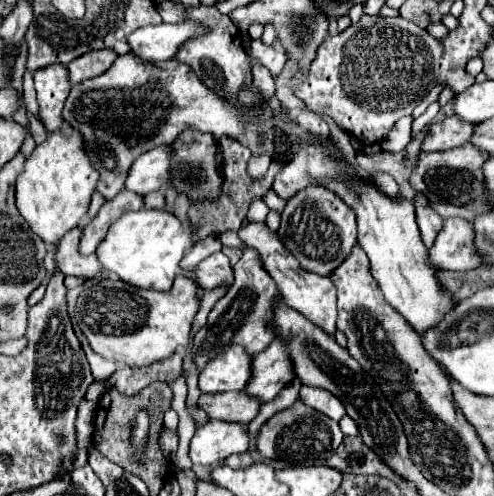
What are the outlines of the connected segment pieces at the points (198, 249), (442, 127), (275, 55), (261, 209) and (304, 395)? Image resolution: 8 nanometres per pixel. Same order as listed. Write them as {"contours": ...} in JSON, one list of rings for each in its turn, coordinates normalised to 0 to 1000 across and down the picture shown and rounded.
{"contours":[[[[423,476],[395,490],[366,524],[364,538],[370,544],[370,552],[401,573],[393,544],[411,522],[435,508],[447,506],[447,502],[449,490],[439,476]]],[[[921,232],[901,236],[897,244],[881,244],[868,252],[864,272],[852,288],[852,304],[901,304],[917,296],[933,296],[949,284],[949,272],[957,272],[953,248],[933,248]]],[[[516,79],[508,87],[508,111],[516,119],[524,119],[528,131],[536,131],[549,143],[549,151],[569,147],[569,139],[577,135],[577,123],[581,123],[581,111],[573,103],[536,91],[528,79]]],[[[512,401],[504,429],[500,429],[500,442],[504,446],[536,446],[540,429],[545,429],[545,417],[532,409],[532,401]]],[[[609,776],[605,784],[605,804],[646,829],[646,833],[658,833],[662,841],[686,849],[694,837],[698,837],[698,825],[690,821],[690,808],[678,800],[678,796],[666,796],[666,788],[658,784],[642,784],[642,780],[621,780],[621,776]]]]}

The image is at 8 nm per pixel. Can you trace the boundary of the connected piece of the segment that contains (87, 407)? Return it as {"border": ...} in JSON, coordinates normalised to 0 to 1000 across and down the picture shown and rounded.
{"border":[[[176,804],[164,808],[156,849],[152,849],[152,881],[156,881],[156,921],[144,933],[144,950],[156,942],[168,942],[176,933],[176,901],[188,877],[188,837],[192,837],[192,817]]]}

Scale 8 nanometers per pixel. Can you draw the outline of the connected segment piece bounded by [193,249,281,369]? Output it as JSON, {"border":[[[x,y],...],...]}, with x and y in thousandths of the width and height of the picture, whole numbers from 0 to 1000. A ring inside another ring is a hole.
{"border":[[[496,502],[488,526],[472,538],[476,546],[476,571],[464,579],[464,587],[435,611],[435,619],[423,631],[419,655],[399,671],[391,716],[399,724],[403,744],[431,720],[447,716],[468,700],[468,692],[488,696],[504,716],[516,716],[532,708],[553,688],[553,663],[545,655],[549,615],[557,603],[569,603],[553,563],[545,550],[528,538],[524,514],[512,502]]]}

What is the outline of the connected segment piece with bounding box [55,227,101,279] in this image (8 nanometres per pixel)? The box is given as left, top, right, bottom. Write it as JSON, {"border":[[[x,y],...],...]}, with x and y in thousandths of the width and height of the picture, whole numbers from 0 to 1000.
{"border":[[[152,458],[140,466],[140,474],[128,474],[128,482],[115,494],[111,530],[115,542],[128,554],[152,554],[168,563],[184,563],[204,546],[204,534],[196,530],[196,514],[160,514],[156,506],[156,482],[164,478],[164,462]]]}

